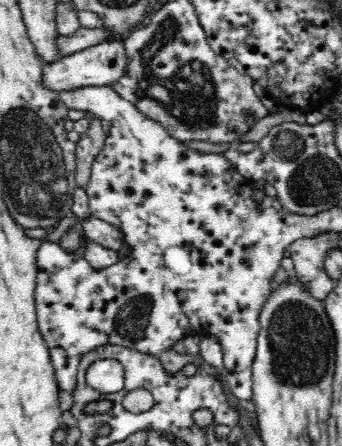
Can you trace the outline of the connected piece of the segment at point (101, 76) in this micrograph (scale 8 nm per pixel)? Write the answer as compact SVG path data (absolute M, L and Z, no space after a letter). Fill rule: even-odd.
M106 40L65 57L60 56L55 61L42 62L41 83L52 93L65 93L90 86L108 87L123 73L126 63L123 43L117 40Z

